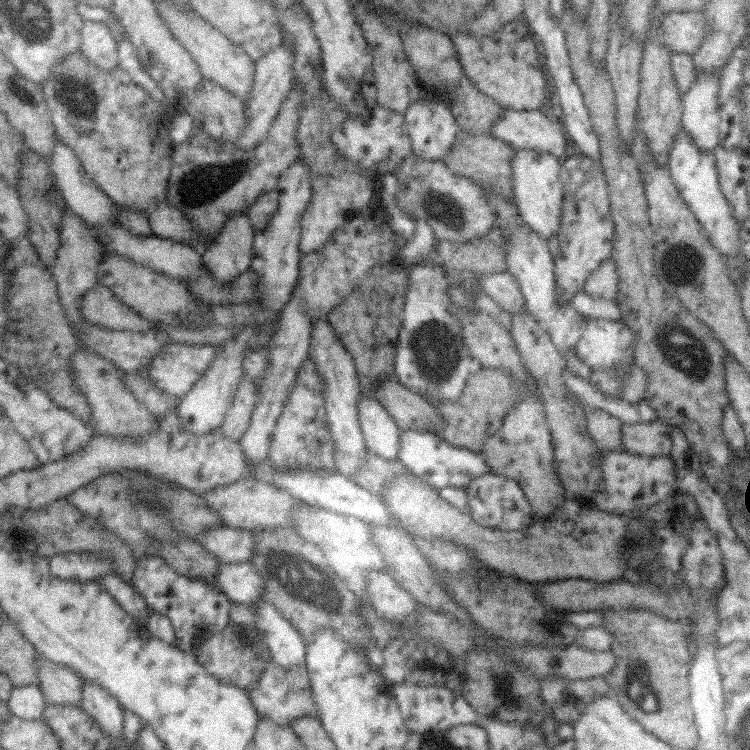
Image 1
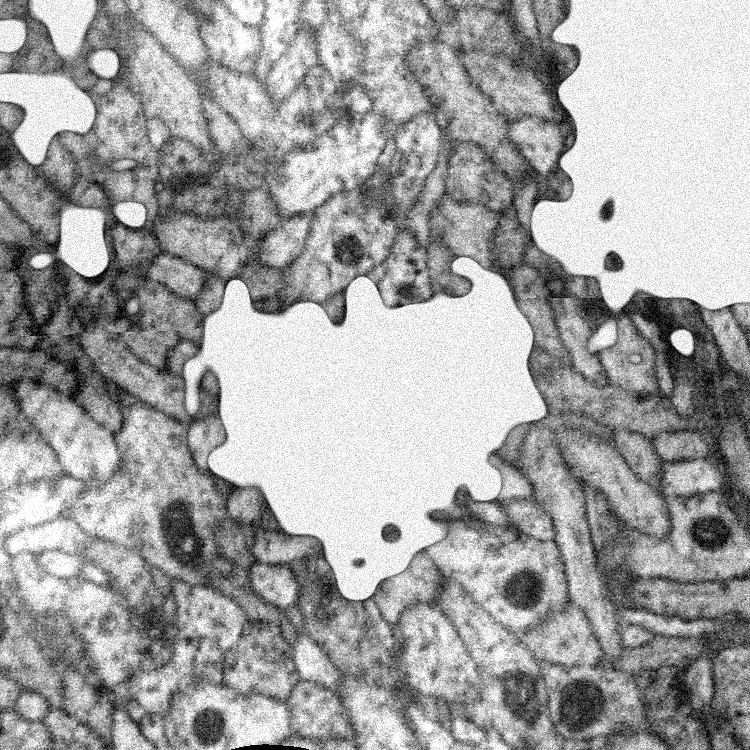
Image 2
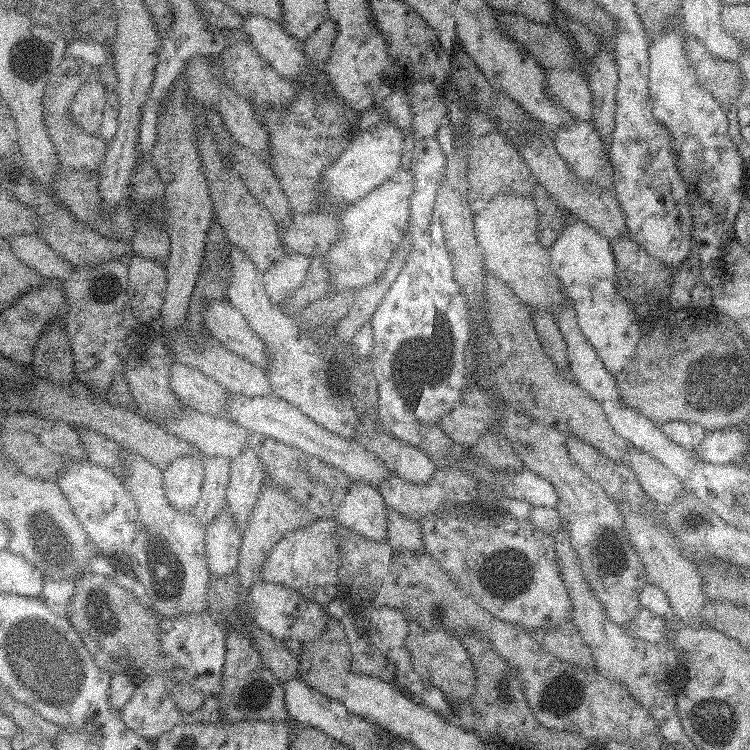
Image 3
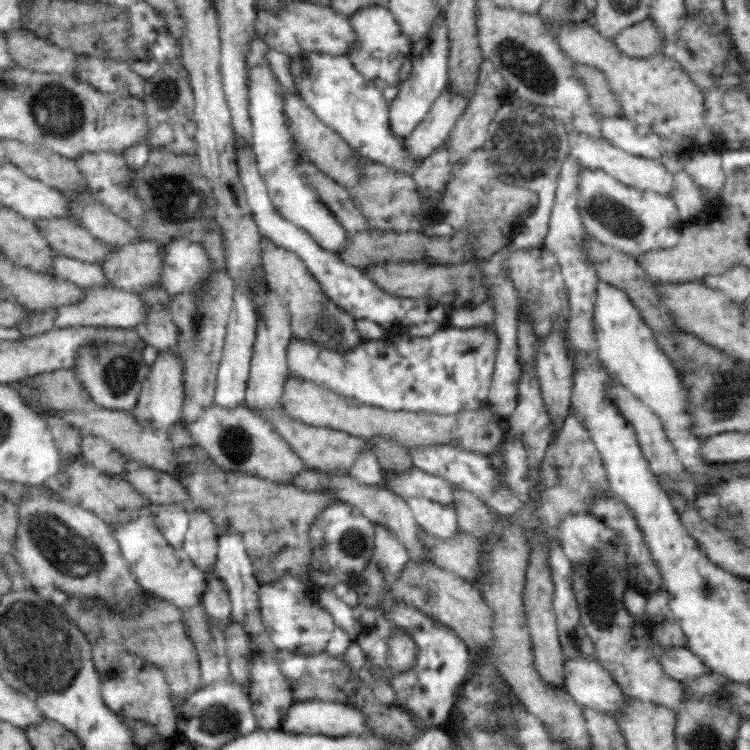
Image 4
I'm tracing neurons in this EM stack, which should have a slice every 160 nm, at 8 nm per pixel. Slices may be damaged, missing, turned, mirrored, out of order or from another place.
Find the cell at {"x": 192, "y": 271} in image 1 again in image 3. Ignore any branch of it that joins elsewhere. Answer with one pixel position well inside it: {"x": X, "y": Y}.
{"x": 223, "y": 320}

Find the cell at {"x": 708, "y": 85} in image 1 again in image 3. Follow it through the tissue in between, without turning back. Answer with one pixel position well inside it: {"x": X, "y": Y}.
{"x": 702, "y": 11}

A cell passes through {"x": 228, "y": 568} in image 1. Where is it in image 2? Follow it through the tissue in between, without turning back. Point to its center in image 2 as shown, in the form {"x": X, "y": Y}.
{"x": 275, "y": 583}

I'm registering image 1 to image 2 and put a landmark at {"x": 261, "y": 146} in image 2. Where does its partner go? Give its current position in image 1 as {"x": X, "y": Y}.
{"x": 277, "y": 145}

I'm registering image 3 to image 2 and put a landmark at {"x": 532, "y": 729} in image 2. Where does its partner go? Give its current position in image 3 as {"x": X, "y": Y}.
{"x": 519, "y": 714}

